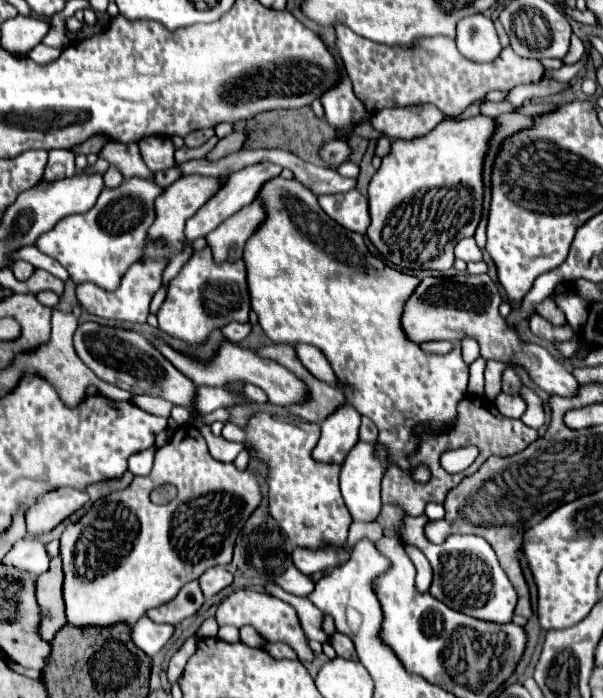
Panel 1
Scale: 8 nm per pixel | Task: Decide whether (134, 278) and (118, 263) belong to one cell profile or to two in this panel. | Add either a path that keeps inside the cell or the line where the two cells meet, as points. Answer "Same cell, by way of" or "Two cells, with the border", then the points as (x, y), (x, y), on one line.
Two cells, with the border (74, 285), (93, 282), (100, 285), (100, 288), (104, 288), (104, 290), (117, 290), (128, 268), (142, 260)

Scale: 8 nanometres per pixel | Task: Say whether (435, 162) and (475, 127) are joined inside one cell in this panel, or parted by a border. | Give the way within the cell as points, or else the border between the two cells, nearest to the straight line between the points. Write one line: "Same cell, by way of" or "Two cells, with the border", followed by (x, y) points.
Same cell, by way of (456, 144)

